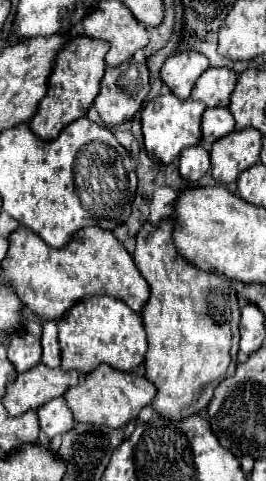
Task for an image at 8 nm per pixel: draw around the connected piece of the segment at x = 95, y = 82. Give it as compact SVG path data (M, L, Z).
M70 36L70 40L64 46L66 48L60 50L54 62L52 76L48 80L48 92L40 100L38 112L30 120L32 132L42 140L54 140L64 126L72 124L74 120L82 118L88 112L90 104L94 102L100 90L100 80L106 70L106 62L104 62L104 56L108 52L106 40L96 40L90 36Z

